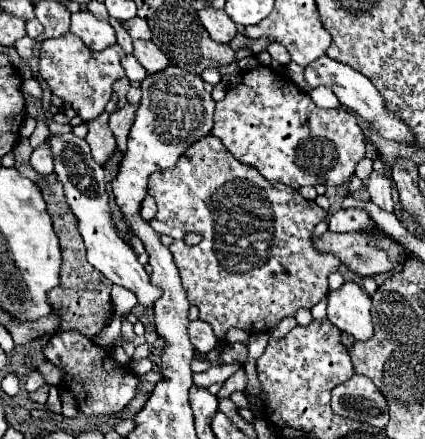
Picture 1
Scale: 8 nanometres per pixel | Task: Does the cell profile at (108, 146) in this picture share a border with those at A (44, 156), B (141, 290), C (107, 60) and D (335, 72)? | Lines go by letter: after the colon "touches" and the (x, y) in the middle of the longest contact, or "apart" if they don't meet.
A: apart
B: touches (92, 153)
C: touches (95, 117)
D: apart

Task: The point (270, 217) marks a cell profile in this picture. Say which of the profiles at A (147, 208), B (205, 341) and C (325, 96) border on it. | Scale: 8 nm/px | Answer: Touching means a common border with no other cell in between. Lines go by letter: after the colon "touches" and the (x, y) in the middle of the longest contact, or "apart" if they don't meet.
A: touches (156, 206)
B: touches (210, 327)
C: apart

